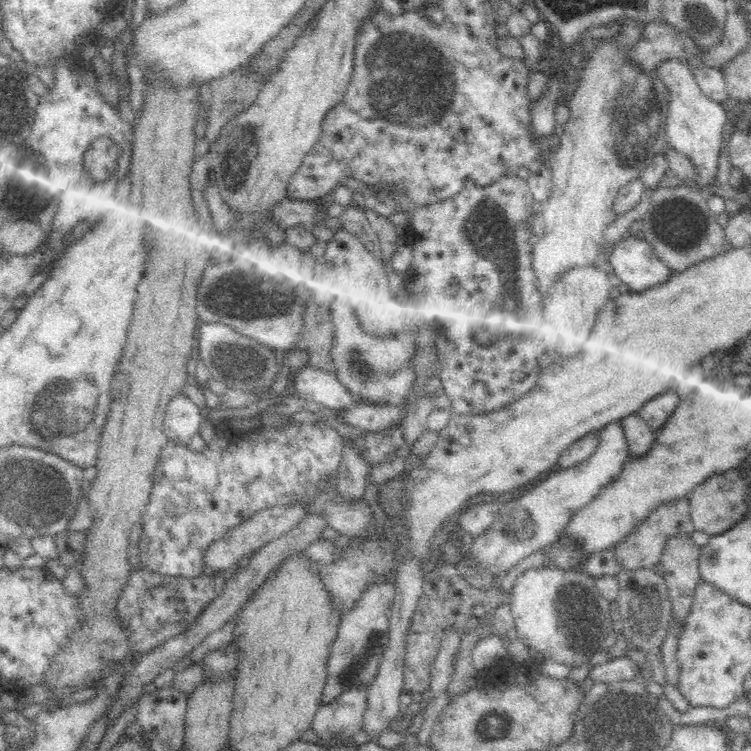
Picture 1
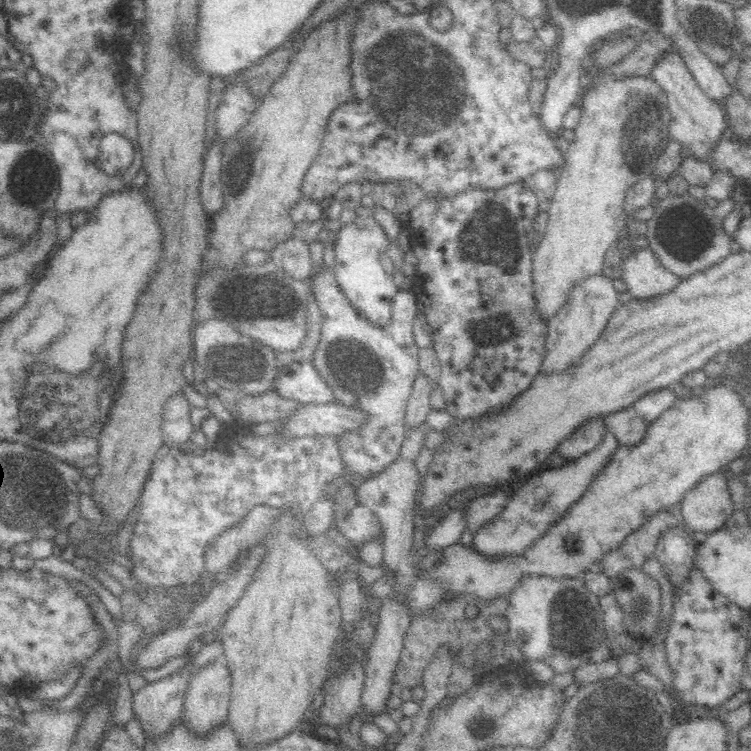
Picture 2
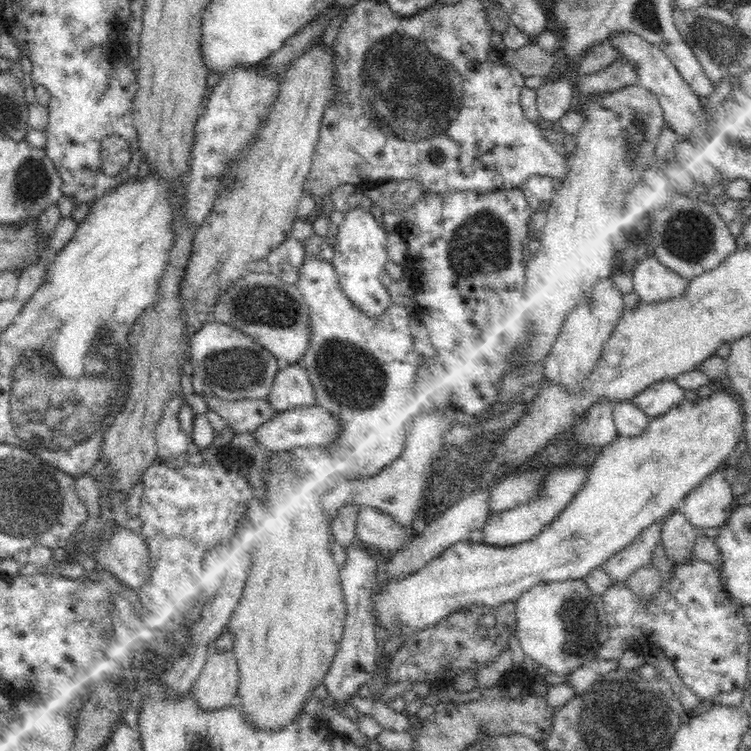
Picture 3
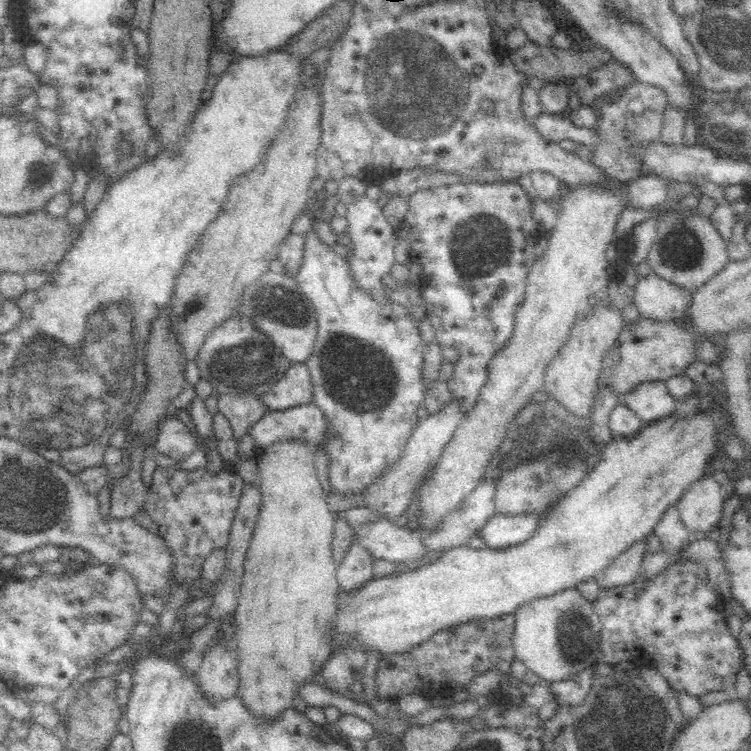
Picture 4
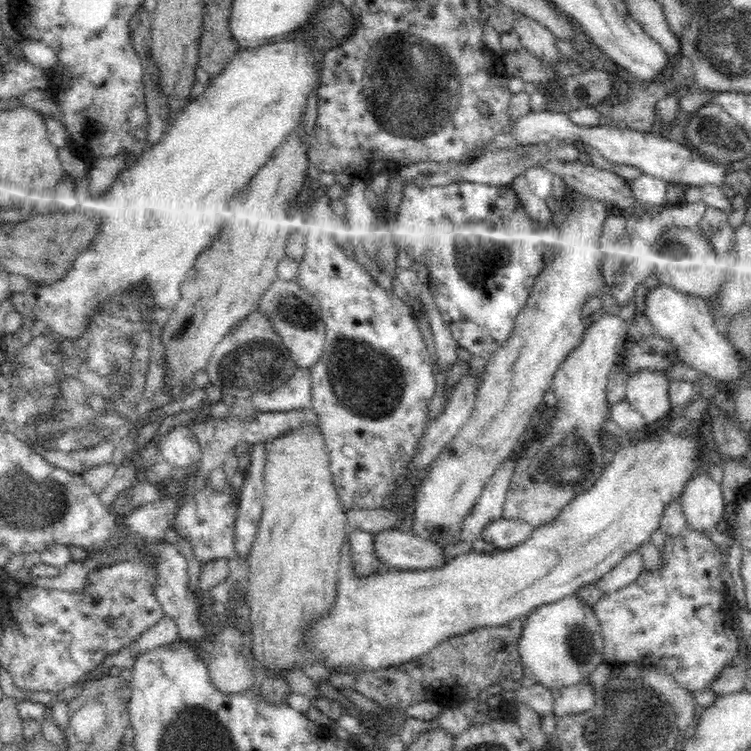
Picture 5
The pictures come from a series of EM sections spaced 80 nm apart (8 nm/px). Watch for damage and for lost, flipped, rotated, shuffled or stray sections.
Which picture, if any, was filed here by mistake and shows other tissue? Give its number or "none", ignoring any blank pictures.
none

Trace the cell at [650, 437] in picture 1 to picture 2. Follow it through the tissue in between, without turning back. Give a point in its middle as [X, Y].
[629, 429]

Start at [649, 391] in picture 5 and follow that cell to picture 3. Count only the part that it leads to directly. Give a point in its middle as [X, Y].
[662, 397]

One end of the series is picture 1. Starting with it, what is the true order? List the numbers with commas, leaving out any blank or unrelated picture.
1, 2, 3, 4, 5

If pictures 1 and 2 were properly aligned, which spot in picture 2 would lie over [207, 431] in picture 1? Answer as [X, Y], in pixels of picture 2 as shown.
[201, 429]

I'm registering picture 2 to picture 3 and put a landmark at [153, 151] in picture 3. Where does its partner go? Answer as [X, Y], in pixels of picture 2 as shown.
[158, 147]

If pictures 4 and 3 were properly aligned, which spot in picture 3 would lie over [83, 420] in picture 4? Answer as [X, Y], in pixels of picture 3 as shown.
[78, 424]

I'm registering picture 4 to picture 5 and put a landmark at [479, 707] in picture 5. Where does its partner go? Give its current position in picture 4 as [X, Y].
[474, 706]

